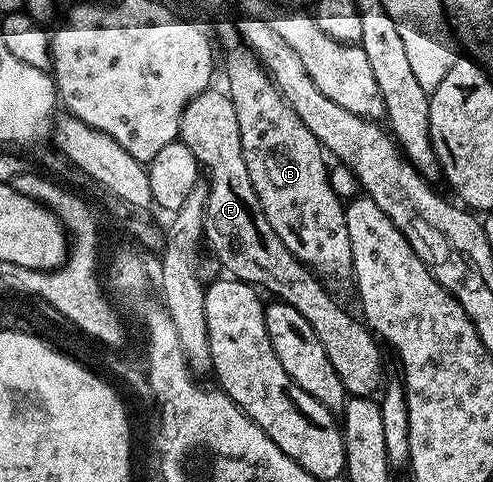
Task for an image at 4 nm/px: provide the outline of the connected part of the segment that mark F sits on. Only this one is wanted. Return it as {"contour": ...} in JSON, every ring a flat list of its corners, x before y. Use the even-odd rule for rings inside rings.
{"contour":[[208,88,190,100,182,112,178,132,188,151,196,155,208,182,205,244,208,249,210,245,231,278,264,291,266,289,278,295,283,304,296,307,300,315,312,324,318,344,324,347,326,357,349,396,377,394,386,377,377,338,359,318,354,319,336,303,328,293,328,287,296,260,292,251,280,243,280,235,272,231,272,223,268,223,268,215,264,215,264,207,252,187,252,179,248,179,248,167,240,147,240,122,236,119,236,107,232,107,230,94,218,89]]}

